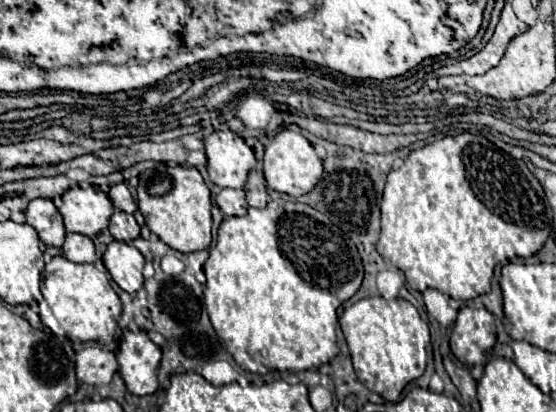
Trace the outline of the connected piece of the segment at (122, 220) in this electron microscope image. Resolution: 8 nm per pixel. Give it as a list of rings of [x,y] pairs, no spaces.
[[[119,210],[113,212],[111,222],[109,222],[109,230],[115,240],[127,242],[127,244],[131,244],[135,238],[139,238],[139,232],[141,232],[135,216],[127,214],[127,212],[119,212]]]

